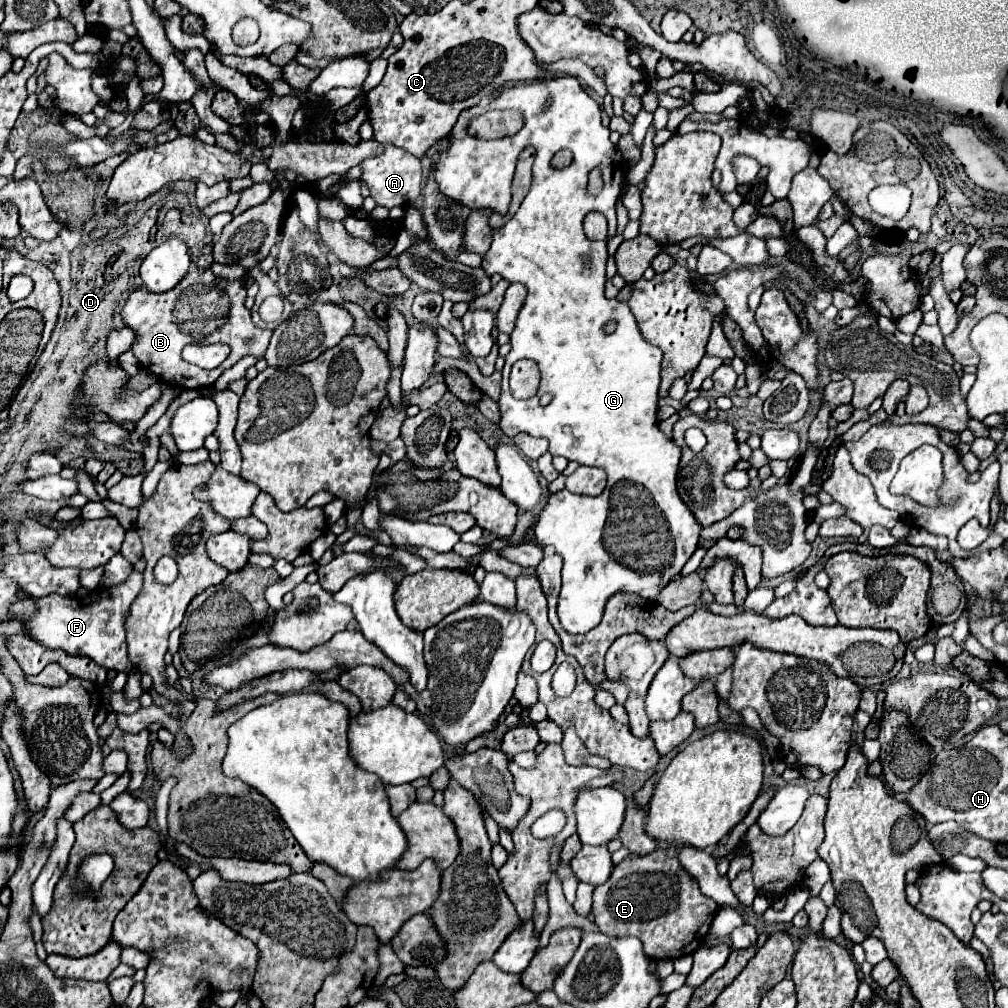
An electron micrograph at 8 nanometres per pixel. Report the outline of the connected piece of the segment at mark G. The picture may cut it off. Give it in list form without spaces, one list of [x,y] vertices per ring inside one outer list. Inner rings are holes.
[[[558,77],[558,79],[544,79],[544,81],[534,81],[534,83],[528,83],[528,85],[518,85],[518,87],[508,87],[500,93],[500,97],[496,97],[492,103],[488,103],[486,107],[472,107],[472,109],[466,109],[460,113],[458,117],[458,123],[454,125],[452,133],[450,133],[450,139],[452,139],[452,145],[448,151],[440,153],[440,159],[438,159],[438,165],[436,165],[436,183],[440,187],[440,191],[448,197],[452,197],[454,201],[470,207],[470,209],[480,209],[480,207],[486,207],[486,209],[492,209],[500,215],[506,215],[508,209],[510,209],[510,199],[512,199],[512,193],[510,193],[510,185],[512,185],[512,177],[514,177],[514,169],[516,169],[516,159],[518,159],[518,153],[522,149],[526,149],[528,145],[532,145],[536,149],[536,157],[534,157],[534,165],[532,165],[532,187],[528,191],[528,195],[524,197],[524,201],[520,203],[518,211],[512,215],[512,219],[508,219],[508,223],[502,227],[502,229],[496,229],[494,231],[494,241],[492,241],[492,247],[488,249],[488,253],[484,255],[484,261],[482,261],[482,267],[486,269],[488,275],[494,275],[494,273],[500,273],[504,279],[508,281],[522,281],[526,287],[528,287],[528,297],[526,297],[526,303],[524,303],[524,309],[520,309],[520,315],[516,319],[516,329],[512,331],[510,335],[510,343],[512,343],[512,351],[508,353],[506,357],[506,365],[502,369],[502,393],[500,393],[500,399],[498,399],[498,405],[500,405],[500,411],[502,411],[502,421],[500,421],[500,429],[508,435],[508,437],[514,437],[516,433],[530,433],[534,437],[544,437],[550,441],[550,453],[552,455],[562,455],[566,457],[568,461],[576,461],[580,465],[600,467],[606,471],[608,475],[608,485],[606,485],[606,491],[602,495],[596,495],[596,497],[586,497],[586,495],[574,495],[570,493],[567,489],[558,491],[554,493],[550,499],[548,499],[548,505],[546,509],[542,511],[538,523],[536,523],[536,539],[538,539],[538,545],[542,547],[554,547],[554,551],[564,559],[564,567],[562,567],[562,593],[560,593],[560,601],[558,601],[558,617],[560,617],[560,623],[562,627],[568,631],[568,633],[588,633],[590,629],[594,629],[600,619],[602,619],[602,613],[604,613],[604,607],[606,607],[606,601],[614,595],[614,593],[636,593],[640,597],[646,597],[650,601],[656,601],[658,593],[676,577],[680,575],[682,567],[686,565],[686,561],[692,557],[692,553],[696,551],[698,547],[698,541],[700,541],[700,531],[702,527],[698,527],[694,515],[690,513],[690,509],[686,507],[686,503],[680,501],[680,495],[678,495],[678,487],[676,487],[676,473],[678,473],[678,463],[680,463],[680,447],[668,439],[660,429],[658,429],[658,417],[656,417],[656,411],[658,411],[658,385],[660,385],[660,361],[662,361],[662,351],[654,345],[650,345],[644,337],[642,337],[642,331],[638,329],[636,321],[634,321],[634,315],[630,313],[628,305],[618,301],[618,299],[606,299],[604,295],[604,283],[606,283],[606,259],[608,259],[608,251],[606,251],[606,241],[590,241],[586,239],[584,231],[582,231],[582,219],[588,211],[600,211],[606,215],[608,219],[608,239],[616,235],[616,199],[620,197],[620,191],[622,191],[622,183],[626,179],[626,163],[620,159],[618,155],[618,149],[610,143],[610,129],[602,125],[600,121],[602,113],[600,113],[600,107],[598,103],[588,97],[588,93],[580,87],[580,83],[574,79],[574,77]],[[506,109],[512,109],[512,111],[520,111],[524,115],[524,127],[512,135],[512,137],[502,137],[502,139],[496,139],[496,141],[484,141],[484,139],[474,139],[466,133],[470,121],[478,115],[484,115],[486,111],[506,111]],[[560,149],[568,149],[574,153],[574,159],[570,163],[570,167],[566,169],[554,169],[550,165],[550,159],[554,157],[556,151]],[[598,167],[602,171],[602,179],[604,179],[604,189],[596,195],[596,197],[590,197],[586,195],[586,181],[588,181],[588,173]],[[610,319],[614,319],[618,323],[616,331],[612,335],[606,335],[604,333],[604,323],[608,323]],[[518,359],[534,359],[540,367],[540,373],[542,373],[542,381],[540,381],[540,389],[538,393],[532,397],[532,399],[526,399],[526,401],[518,401],[512,397],[510,389],[508,389],[508,375],[510,375],[510,367],[518,361]],[[544,393],[552,393],[552,401],[546,405],[546,407],[540,407],[540,397]]]

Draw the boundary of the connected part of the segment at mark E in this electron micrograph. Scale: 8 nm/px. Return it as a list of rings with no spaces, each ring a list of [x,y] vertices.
[[[660,847],[650,855],[644,855],[644,857],[628,855],[622,863],[618,863],[612,871],[612,877],[604,885],[598,885],[594,889],[592,911],[596,917],[594,923],[598,925],[602,933],[612,935],[612,937],[634,935],[642,939],[644,953],[650,959],[658,961],[658,959],[678,959],[678,957],[694,953],[702,945],[704,937],[708,935],[710,923],[714,915],[718,913],[718,903],[702,895],[702,891],[698,889],[698,883],[690,877],[690,873],[682,869],[678,859],[670,855],[670,851]]]

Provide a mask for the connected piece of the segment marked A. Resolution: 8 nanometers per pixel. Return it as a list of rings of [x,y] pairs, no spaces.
[[[382,145],[382,147],[384,147],[384,151],[380,155],[364,159],[360,163],[360,167],[362,167],[360,181],[368,185],[370,195],[378,205],[382,205],[386,209],[392,209],[396,205],[408,205],[422,191],[422,185],[420,185],[420,181],[422,181],[420,159],[414,157],[412,153],[406,153],[406,149],[398,149],[396,145]]]

